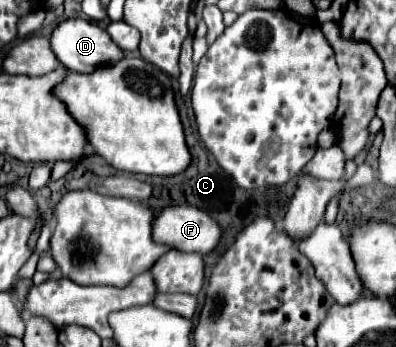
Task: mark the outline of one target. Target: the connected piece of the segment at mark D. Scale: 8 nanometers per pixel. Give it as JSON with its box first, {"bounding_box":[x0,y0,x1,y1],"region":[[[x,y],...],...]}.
{"bounding_box":[51,19,125,73],"region":[[[85,19],[63,21],[51,35],[51,47],[57,55],[57,59],[61,61],[61,65],[65,65],[67,69],[71,69],[75,73],[93,73],[93,69],[97,69],[101,65],[113,65],[125,57],[125,51],[121,51],[121,47],[117,47],[113,43],[113,39],[109,37],[109,33],[105,29],[93,25]]]}

